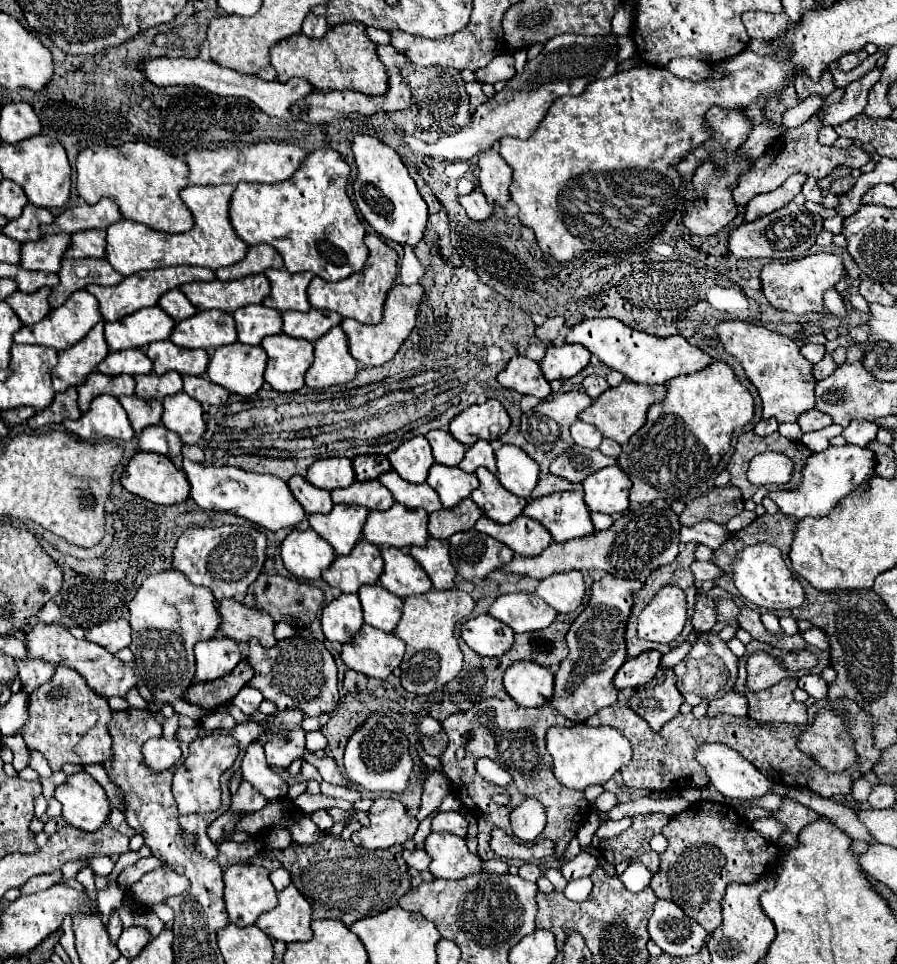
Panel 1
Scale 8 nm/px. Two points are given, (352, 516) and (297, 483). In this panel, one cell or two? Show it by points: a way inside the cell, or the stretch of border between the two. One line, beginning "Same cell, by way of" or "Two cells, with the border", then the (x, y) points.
Two cells, with the border (308, 517), (310, 515), (313, 515), (314, 513), (321, 513), (322, 515), (327, 515), (328, 513), (330, 513), (330, 511), (332, 511), (335, 504)

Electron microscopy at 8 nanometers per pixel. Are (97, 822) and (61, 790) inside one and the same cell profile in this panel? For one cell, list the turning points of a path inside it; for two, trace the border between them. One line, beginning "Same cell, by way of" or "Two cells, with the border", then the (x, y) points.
Same cell, by way of (81, 802)

